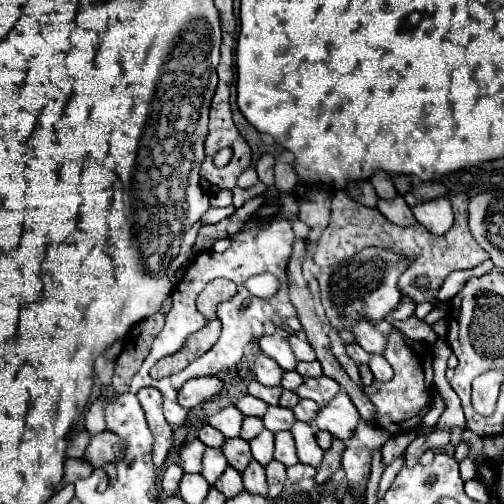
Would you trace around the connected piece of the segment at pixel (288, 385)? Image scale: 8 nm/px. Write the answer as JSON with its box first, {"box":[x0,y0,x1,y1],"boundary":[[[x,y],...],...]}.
{"box":[281,371,303,391],"boundary":[[[287,371],[287,373],[283,375],[281,387],[283,387],[283,389],[289,389],[289,391],[295,391],[301,383],[303,383],[303,377],[301,377],[297,371]]]}

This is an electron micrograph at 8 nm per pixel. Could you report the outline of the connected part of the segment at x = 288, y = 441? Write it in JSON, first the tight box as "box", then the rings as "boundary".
{"box":[275,431,299,467],"boundary":[[[281,431],[275,433],[275,459],[281,461],[283,465],[291,467],[295,463],[299,463],[297,453],[295,453],[295,443],[293,443],[293,435],[289,431]]]}

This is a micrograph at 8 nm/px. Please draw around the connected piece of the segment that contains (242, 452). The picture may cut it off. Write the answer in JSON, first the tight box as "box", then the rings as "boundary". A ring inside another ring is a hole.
{"box":[223,439,251,471],"boundary":[[[227,439],[225,445],[223,445],[223,453],[229,461],[229,465],[237,471],[243,471],[249,463],[251,463],[251,449],[249,449],[249,443],[243,441],[243,439]]]}

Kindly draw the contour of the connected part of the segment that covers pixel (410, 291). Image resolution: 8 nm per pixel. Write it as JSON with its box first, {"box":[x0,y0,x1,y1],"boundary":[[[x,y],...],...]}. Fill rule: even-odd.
{"box":[313,191,489,303],"boundary":[[[337,191],[333,195],[333,203],[331,203],[331,221],[329,221],[327,229],[323,231],[323,237],[319,239],[313,261],[321,267],[337,265],[369,245],[397,251],[399,255],[409,259],[409,267],[407,267],[407,271],[403,271],[403,275],[399,279],[401,295],[415,301],[415,303],[437,303],[435,293],[441,289],[441,285],[449,273],[453,273],[457,269],[473,269],[475,265],[489,259],[489,253],[485,253],[479,247],[479,243],[473,239],[473,235],[467,227],[469,197],[465,193],[453,195],[451,205],[455,211],[453,227],[445,235],[433,235],[425,227],[421,227],[419,223],[415,223],[413,227],[397,227],[397,225],[389,223],[377,209],[359,205],[345,191]],[[419,275],[427,275],[431,279],[427,291],[421,291],[419,287],[415,287],[415,277],[419,277]]]}

